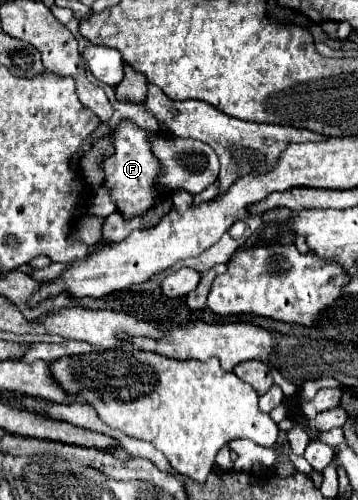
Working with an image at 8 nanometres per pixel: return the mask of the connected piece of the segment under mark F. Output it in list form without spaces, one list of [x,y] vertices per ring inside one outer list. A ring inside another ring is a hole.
[[[122,121],[112,135],[114,135],[116,151],[102,163],[102,167],[106,171],[104,185],[110,187],[112,197],[118,205],[118,211],[126,219],[130,219],[134,215],[146,213],[160,199],[160,191],[156,187],[156,177],[160,173],[160,165],[150,151],[150,141],[148,141],[150,131],[136,127],[132,121]]]

